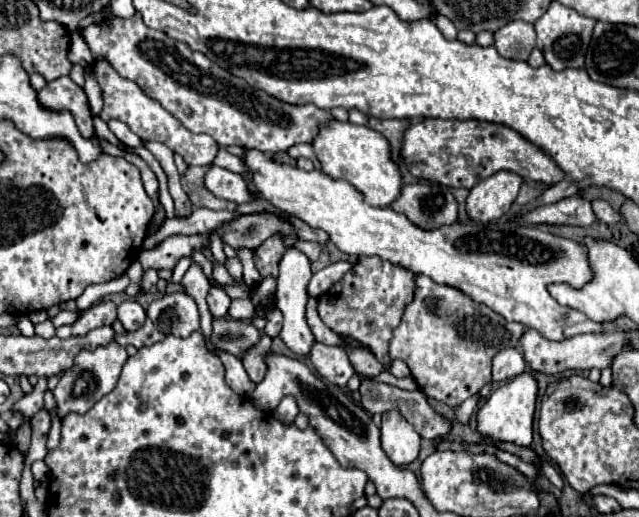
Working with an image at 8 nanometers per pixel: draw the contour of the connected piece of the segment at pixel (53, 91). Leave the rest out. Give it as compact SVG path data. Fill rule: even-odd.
M59 77L55 81L49 81L39 91L41 105L49 109L69 109L83 133L83 137L91 137L93 133L93 115L89 109L87 95L83 87L79 87L71 77Z

